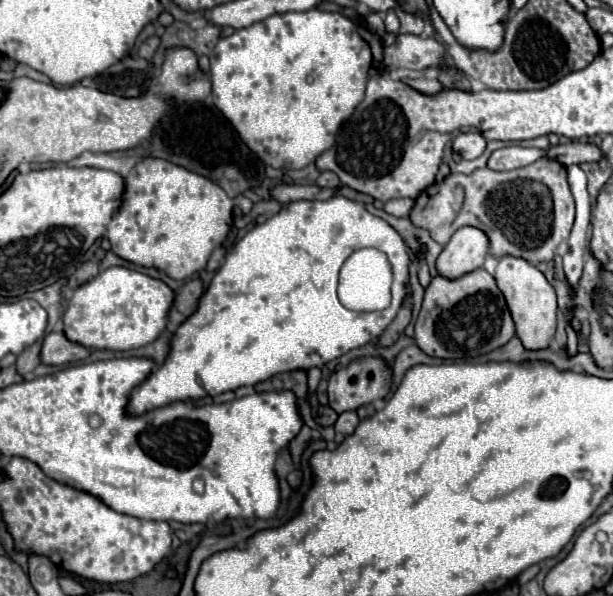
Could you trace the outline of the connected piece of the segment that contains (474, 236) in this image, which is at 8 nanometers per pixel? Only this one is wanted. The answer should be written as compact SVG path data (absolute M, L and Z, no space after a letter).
M460 227L436 261L438 273L456 279L482 267L488 255L488 245L488 235L478 227Z

